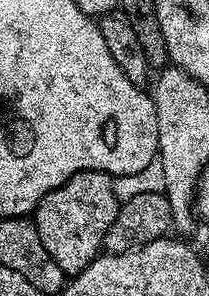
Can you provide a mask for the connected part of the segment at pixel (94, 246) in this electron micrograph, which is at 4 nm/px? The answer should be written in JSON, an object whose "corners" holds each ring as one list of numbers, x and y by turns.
{"corners":[[83,170,70,176,66,184,54,188,54,192,45,196,35,208,38,236,42,236,46,252,50,252,54,264,62,268,65,276,82,273,101,253,106,232,120,210,112,179,113,175,103,174,100,170]]}

